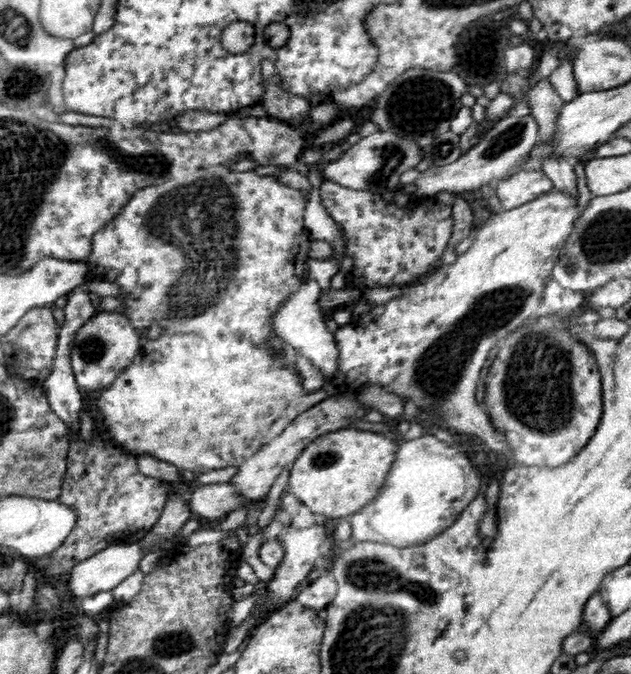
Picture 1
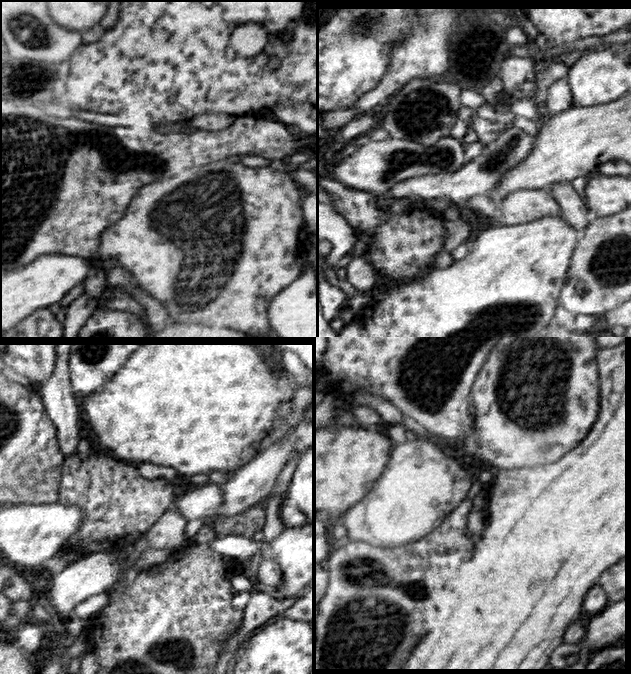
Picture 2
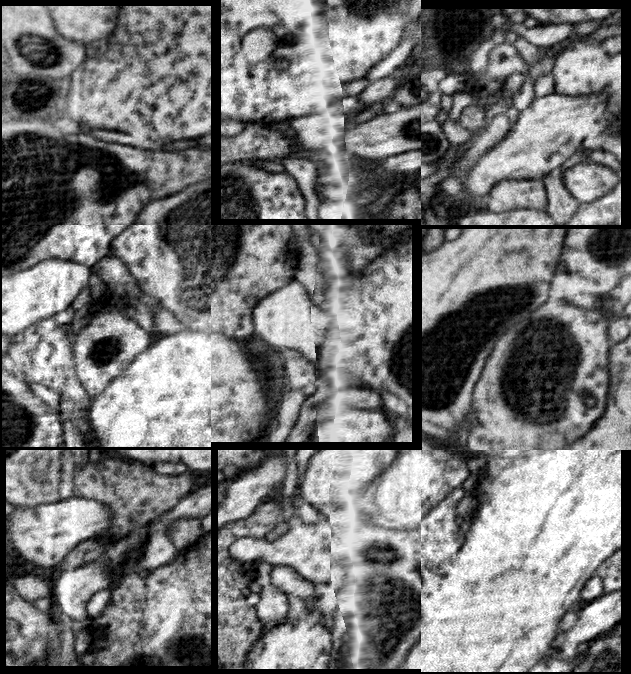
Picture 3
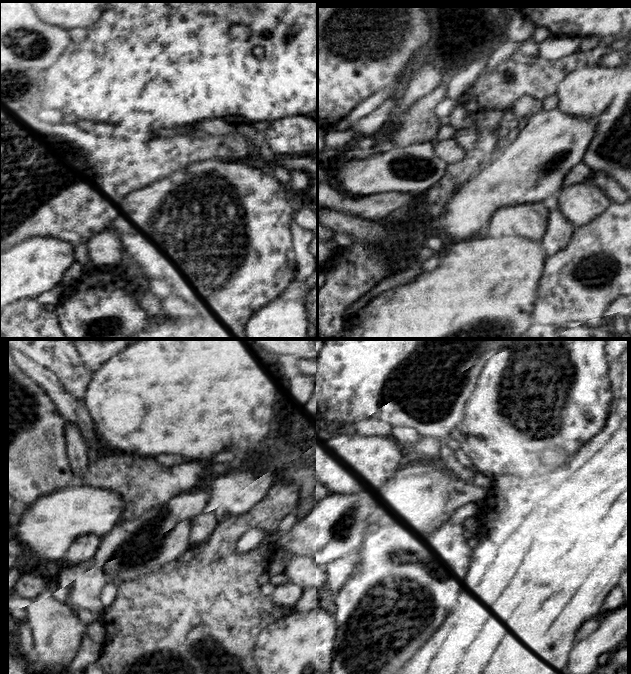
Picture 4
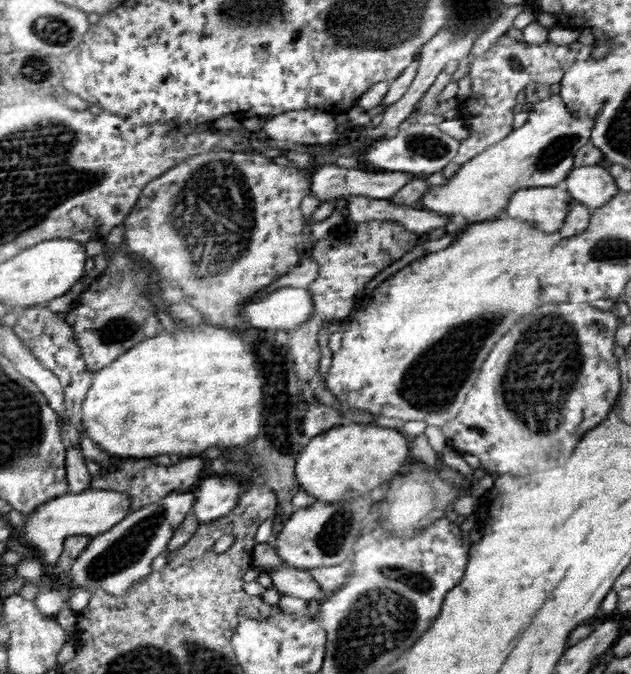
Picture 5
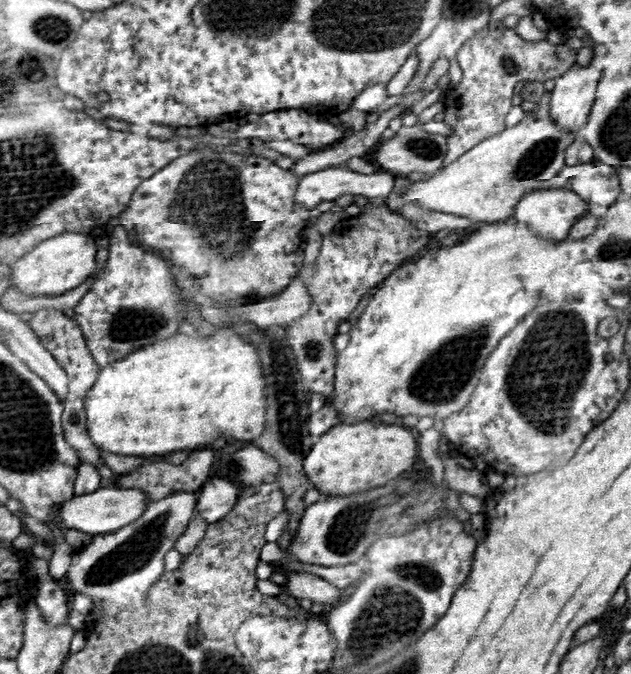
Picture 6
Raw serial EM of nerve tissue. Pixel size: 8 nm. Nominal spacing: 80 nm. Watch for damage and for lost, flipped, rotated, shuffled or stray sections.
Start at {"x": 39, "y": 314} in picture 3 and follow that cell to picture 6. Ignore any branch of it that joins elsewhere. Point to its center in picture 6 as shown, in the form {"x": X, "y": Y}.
{"x": 58, "y": 266}

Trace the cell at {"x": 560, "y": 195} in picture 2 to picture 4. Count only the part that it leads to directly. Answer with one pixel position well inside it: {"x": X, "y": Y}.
{"x": 559, "y": 232}

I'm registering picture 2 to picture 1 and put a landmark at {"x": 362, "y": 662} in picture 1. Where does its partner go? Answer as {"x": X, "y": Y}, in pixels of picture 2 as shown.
{"x": 352, "y": 663}

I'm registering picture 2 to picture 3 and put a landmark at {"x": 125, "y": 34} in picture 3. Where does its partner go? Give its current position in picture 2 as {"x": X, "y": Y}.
{"x": 124, "y": 16}

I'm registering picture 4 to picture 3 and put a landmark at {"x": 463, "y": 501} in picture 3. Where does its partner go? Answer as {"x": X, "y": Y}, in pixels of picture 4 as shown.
{"x": 474, "y": 520}

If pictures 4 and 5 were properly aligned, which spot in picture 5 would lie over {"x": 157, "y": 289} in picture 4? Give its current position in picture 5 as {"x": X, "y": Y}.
{"x": 156, "y": 294}

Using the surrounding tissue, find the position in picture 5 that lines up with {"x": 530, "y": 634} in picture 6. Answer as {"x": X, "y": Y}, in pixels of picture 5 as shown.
{"x": 522, "y": 635}

